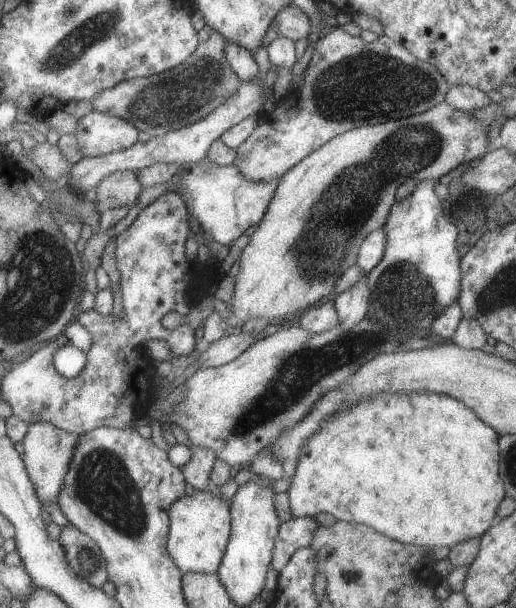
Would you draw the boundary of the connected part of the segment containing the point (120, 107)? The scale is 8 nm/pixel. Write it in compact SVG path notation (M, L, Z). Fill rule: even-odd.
M210 27L210 30L210 38L202 42L188 62L159 75L121 82L94 100L96 109L130 120L153 137L166 136L206 120L236 96L244 83L229 60L226 37L216 28Z

